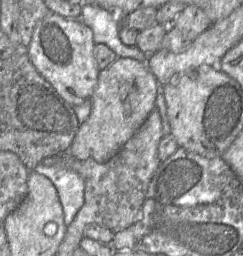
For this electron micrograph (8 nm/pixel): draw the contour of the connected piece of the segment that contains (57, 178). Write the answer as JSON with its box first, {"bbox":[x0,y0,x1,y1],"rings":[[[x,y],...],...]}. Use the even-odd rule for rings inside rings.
{"bbox":[33,164,85,227],"rings":[[[39,164],[33,171],[48,178],[56,188],[68,227],[84,204],[85,180],[65,166]]]}

